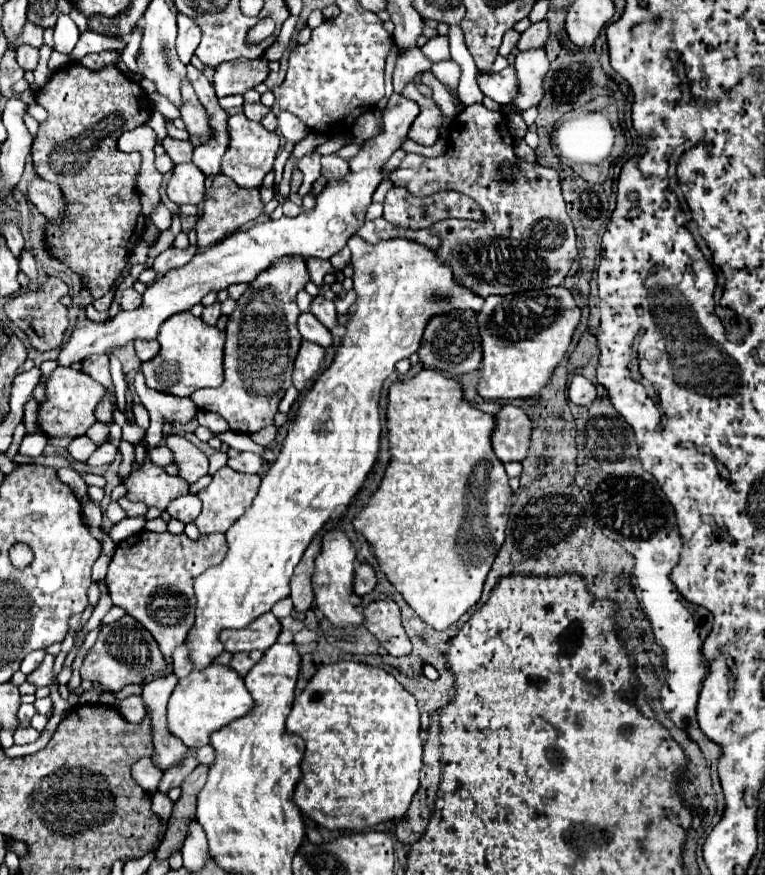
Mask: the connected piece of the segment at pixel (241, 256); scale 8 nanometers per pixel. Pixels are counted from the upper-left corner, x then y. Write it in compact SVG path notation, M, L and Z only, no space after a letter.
M394 93L388 101L384 117L384 131L366 141L364 149L350 159L350 175L338 183L328 183L324 191L316 197L316 207L312 211L304 211L298 217L282 217L278 221L266 221L250 227L248 231L240 231L222 239L220 243L208 247L206 251L194 255L190 263L184 267L168 271L168 275L158 277L148 289L144 291L144 301L138 309L132 311L118 311L112 319L96 323L86 317L86 309L78 307L78 319L74 331L70 333L68 341L62 345L58 355L58 365L72 367L74 363L84 363L84 359L92 355L108 355L116 349L128 345L128 341L144 339L152 341L158 337L160 325L172 317L174 313L188 311L192 305L200 303L208 291L220 291L234 283L250 283L258 273L268 269L276 259L284 255L302 255L308 257L326 257L330 259L338 253L352 233L364 225L364 215L368 205L372 203L372 193L382 183L382 167L388 157L400 149L400 143L406 139L412 121L418 117L418 103L406 99L404 95Z

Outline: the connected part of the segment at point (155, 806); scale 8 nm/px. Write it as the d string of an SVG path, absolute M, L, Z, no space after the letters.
M156 791L156 793L152 795L152 811L154 811L162 821L168 821L168 819L170 819L172 807L174 807L174 803L172 803L172 799L170 799L166 793Z

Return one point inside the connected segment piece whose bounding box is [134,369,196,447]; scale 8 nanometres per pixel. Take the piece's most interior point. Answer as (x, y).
(161, 407)

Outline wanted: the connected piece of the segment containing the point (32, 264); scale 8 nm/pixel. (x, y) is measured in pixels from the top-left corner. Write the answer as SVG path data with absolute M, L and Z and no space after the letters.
M22 251L22 259L20 259L20 269L30 277L30 281L34 281L38 277L38 271L36 271L36 261L30 253Z

